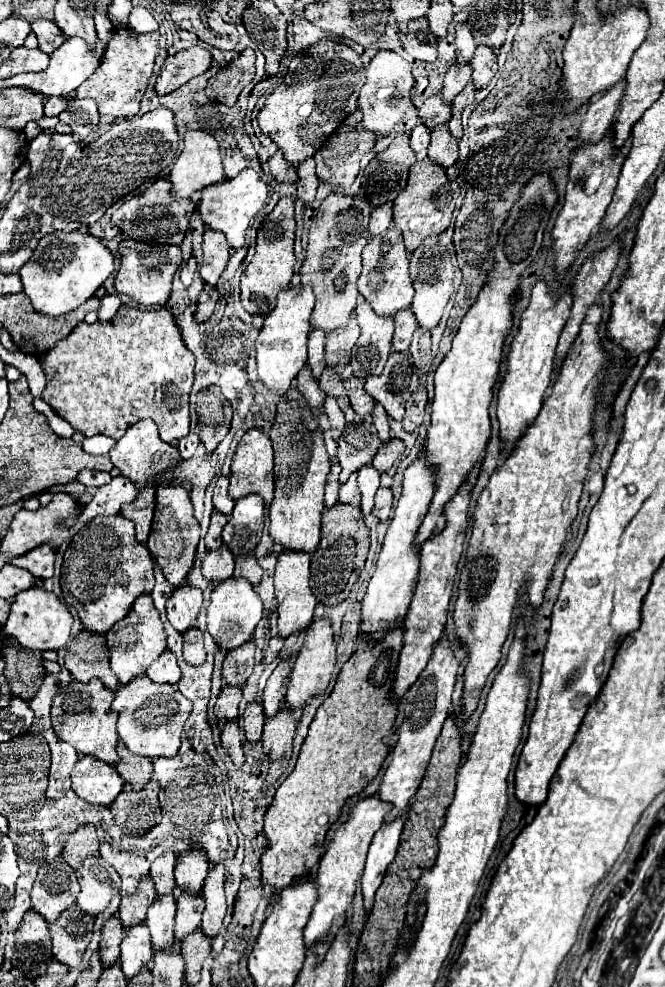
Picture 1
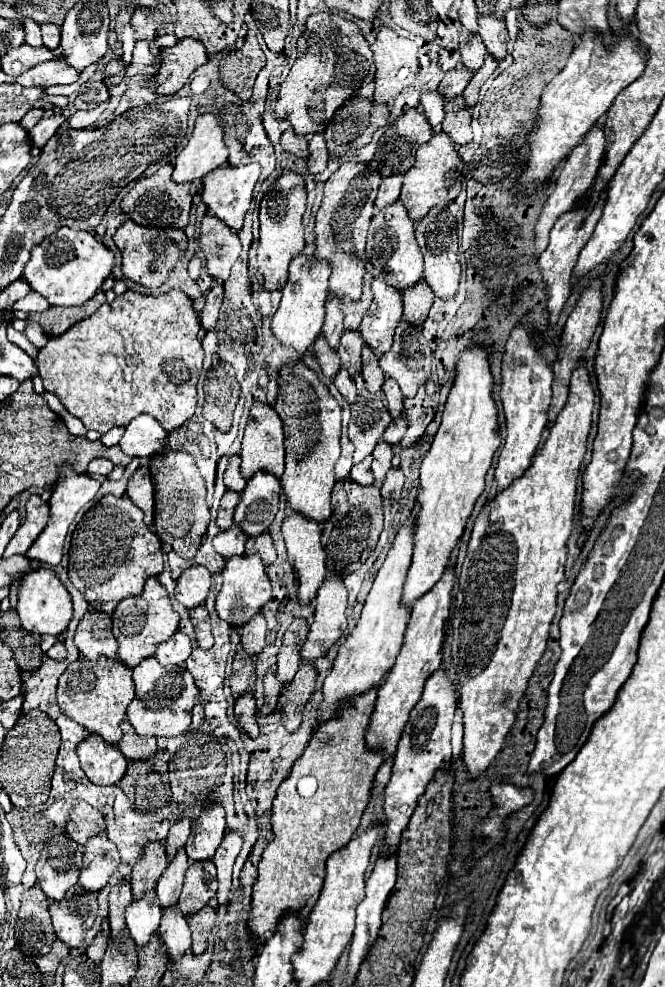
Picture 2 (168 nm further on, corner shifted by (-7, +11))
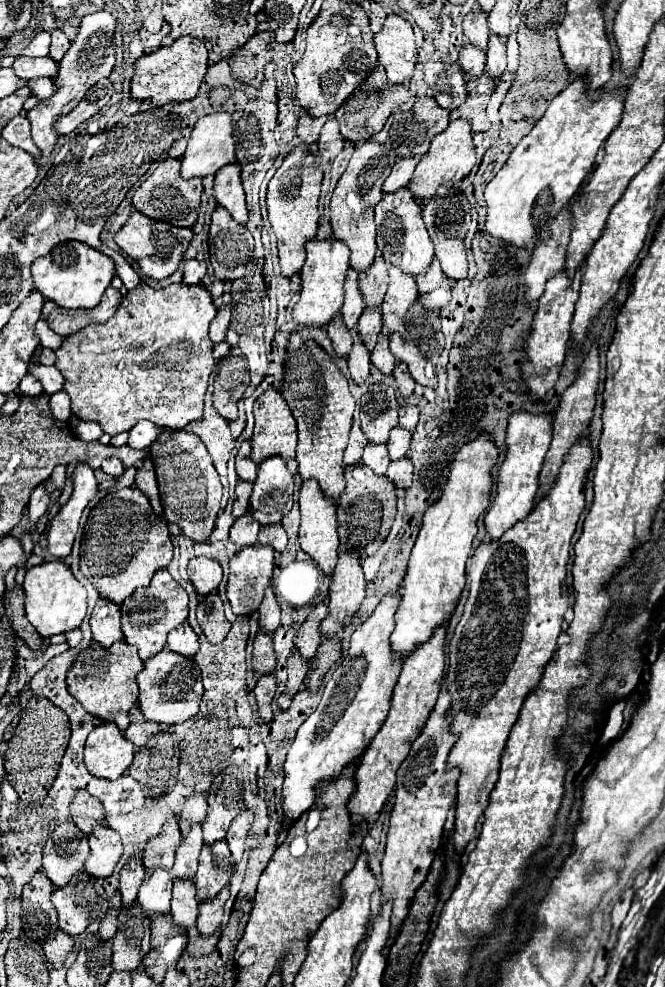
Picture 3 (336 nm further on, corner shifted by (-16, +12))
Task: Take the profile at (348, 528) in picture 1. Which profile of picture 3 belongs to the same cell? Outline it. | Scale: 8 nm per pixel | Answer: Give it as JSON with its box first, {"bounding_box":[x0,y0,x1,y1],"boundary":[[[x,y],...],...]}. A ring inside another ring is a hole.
{"bounding_box":[338,463,396,555],"boundary":[[[358,463],[344,469],[346,489],[338,497],[338,533],[340,551],[356,551],[360,555],[372,555],[380,549],[390,533],[396,515],[396,487],[384,477],[376,475],[370,467]]]}

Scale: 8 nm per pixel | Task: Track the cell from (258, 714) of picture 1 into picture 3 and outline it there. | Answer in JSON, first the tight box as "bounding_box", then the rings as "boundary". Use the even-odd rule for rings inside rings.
{"bounding_box":[278,651,310,709],"boundary":[[[294,651],[288,657],[288,681],[286,681],[284,693],[278,697],[278,705],[282,709],[286,709],[292,701],[292,697],[298,693],[300,685],[304,683],[304,677],[306,677],[308,669],[310,669],[310,663],[306,659],[302,659],[302,655],[298,651]]]}

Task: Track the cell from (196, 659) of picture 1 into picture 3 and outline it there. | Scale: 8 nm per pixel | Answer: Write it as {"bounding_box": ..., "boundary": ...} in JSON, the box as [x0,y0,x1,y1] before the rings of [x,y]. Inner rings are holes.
{"bounding_box":[198,591,232,643],"boundary":[[[212,591],[206,597],[200,597],[198,623],[200,623],[206,639],[212,643],[220,643],[228,635],[232,623],[224,617],[224,605],[216,591]]]}

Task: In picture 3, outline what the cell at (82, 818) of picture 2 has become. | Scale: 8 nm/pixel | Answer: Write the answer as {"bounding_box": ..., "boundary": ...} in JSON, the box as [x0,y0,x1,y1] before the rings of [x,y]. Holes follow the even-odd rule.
{"bounding_box":[70,789,104,833],"boundary":[[[78,789],[74,795],[74,801],[70,803],[70,815],[72,815],[72,821],[80,827],[80,831],[90,833],[92,827],[96,823],[102,823],[104,819],[104,805],[88,791]]]}

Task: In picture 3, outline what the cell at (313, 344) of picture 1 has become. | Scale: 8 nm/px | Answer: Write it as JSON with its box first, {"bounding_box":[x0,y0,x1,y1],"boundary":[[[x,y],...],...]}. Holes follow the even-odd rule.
{"bounding_box":[342,269,364,329],"boundary":[[[354,269],[348,271],[344,289],[346,289],[346,301],[342,307],[342,317],[344,317],[346,327],[354,329],[358,325],[358,317],[362,315],[362,309],[364,309],[364,299],[358,289],[358,273]]]}

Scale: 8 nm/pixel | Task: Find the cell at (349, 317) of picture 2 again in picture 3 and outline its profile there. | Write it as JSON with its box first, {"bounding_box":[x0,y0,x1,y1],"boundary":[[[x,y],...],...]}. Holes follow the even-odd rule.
{"bounding_box":[358,251,390,307],"boundary":[[[380,251],[376,253],[376,259],[370,265],[370,269],[358,275],[358,283],[360,283],[360,291],[364,295],[366,307],[376,307],[382,303],[386,289],[390,285],[390,277],[388,277],[386,261],[380,255]]]}

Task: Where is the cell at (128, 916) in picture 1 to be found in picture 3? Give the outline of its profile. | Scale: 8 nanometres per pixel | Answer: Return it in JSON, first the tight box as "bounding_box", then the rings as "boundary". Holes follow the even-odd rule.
{"bounding_box":[144,815,182,875],"boundary":[[[170,815],[166,819],[162,831],[146,843],[144,867],[146,867],[148,875],[156,867],[168,867],[168,869],[172,867],[174,851],[176,851],[176,845],[180,839],[182,839],[182,835],[180,835],[180,827],[178,827],[178,819],[176,819],[176,815]]]}

